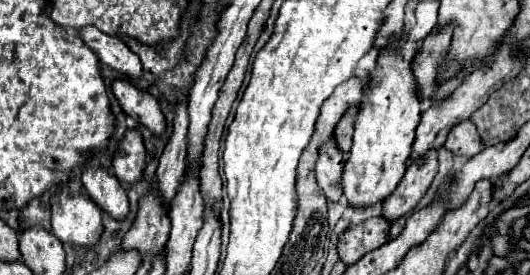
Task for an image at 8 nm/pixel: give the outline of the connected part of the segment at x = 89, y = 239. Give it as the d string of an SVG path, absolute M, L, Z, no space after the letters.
M60 190L50 198L52 232L62 242L90 246L102 234L100 208L86 194L68 194Z

